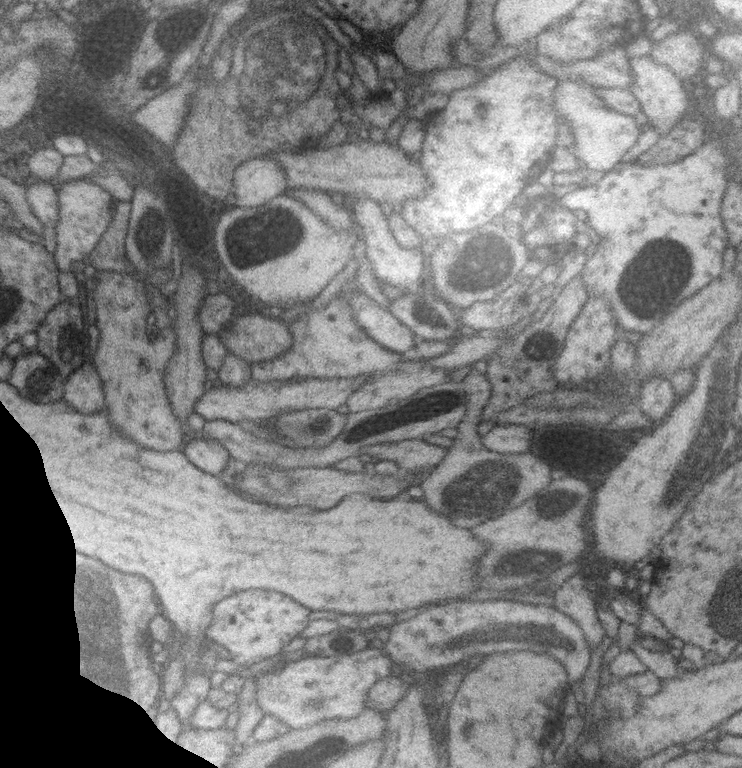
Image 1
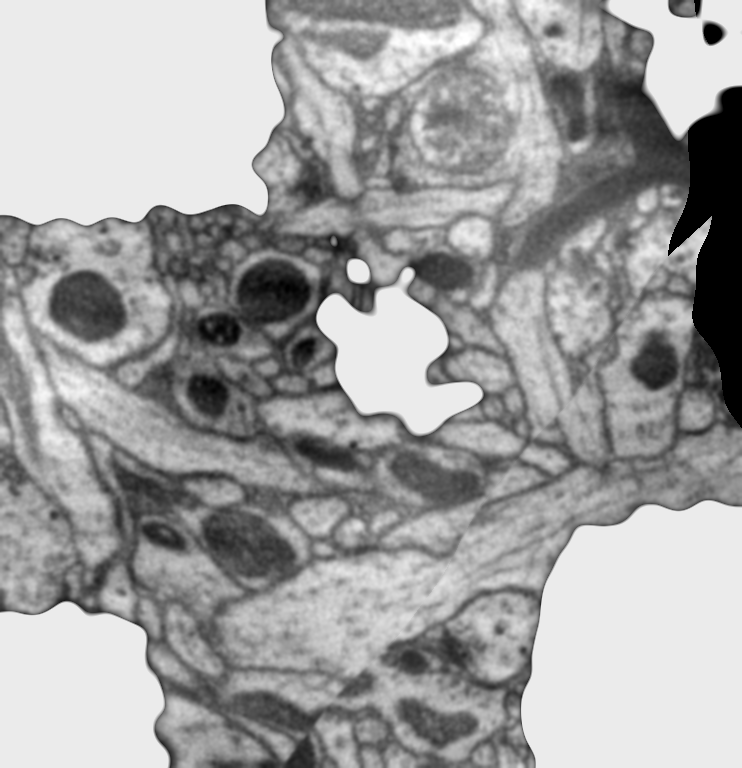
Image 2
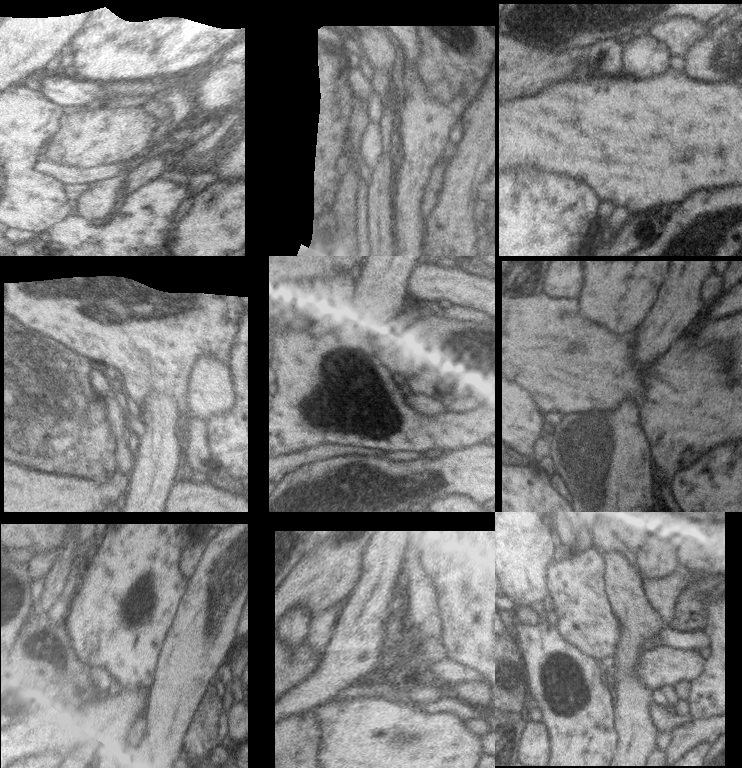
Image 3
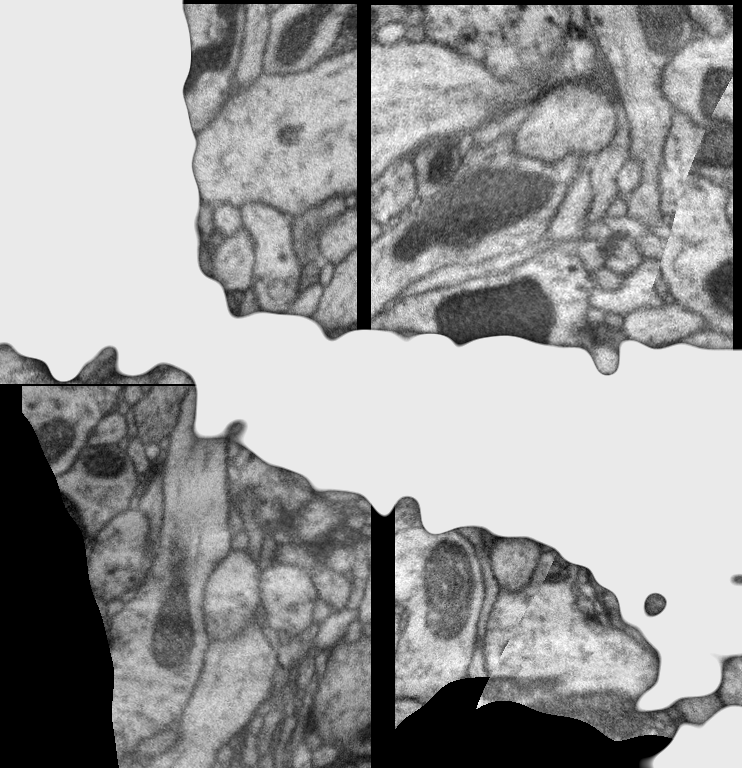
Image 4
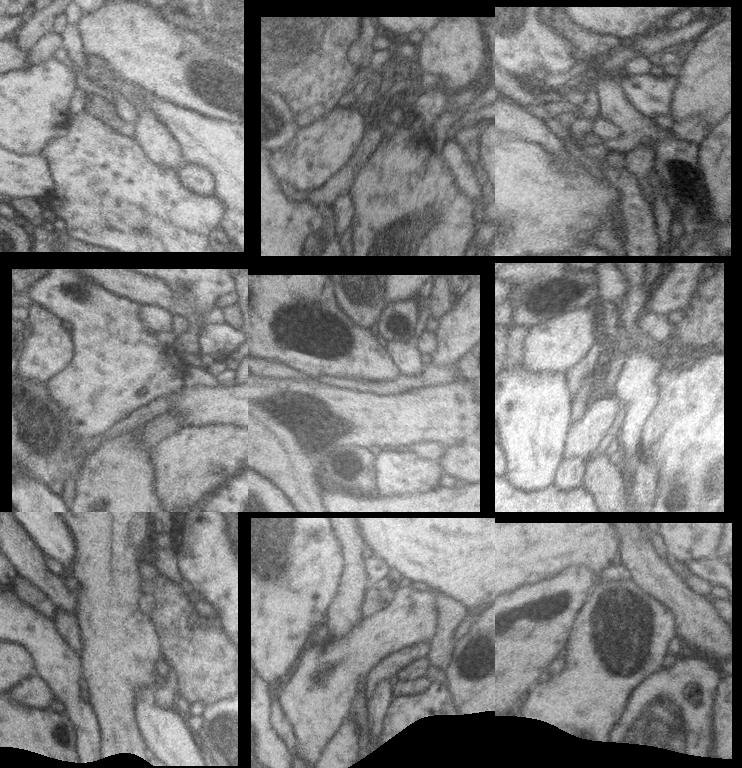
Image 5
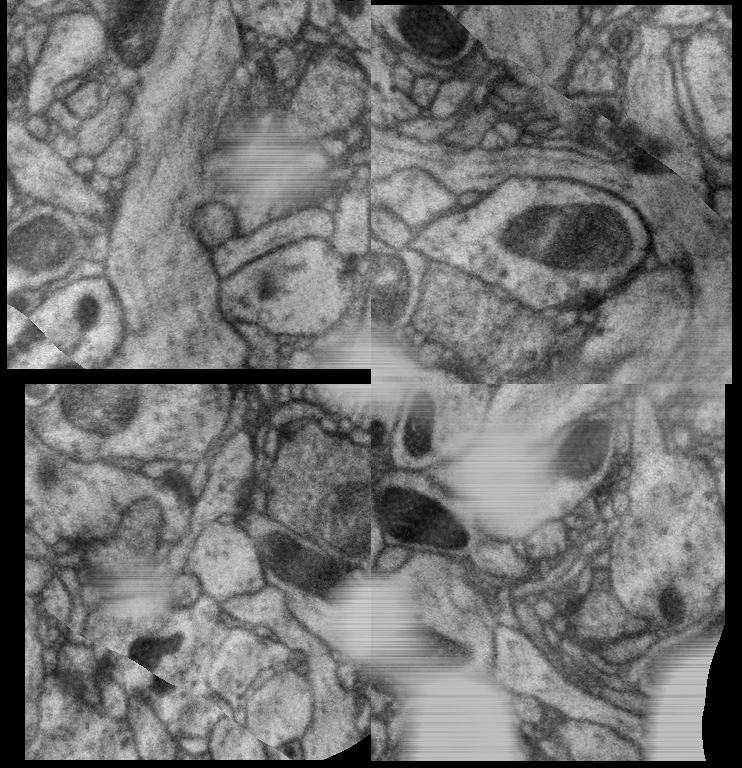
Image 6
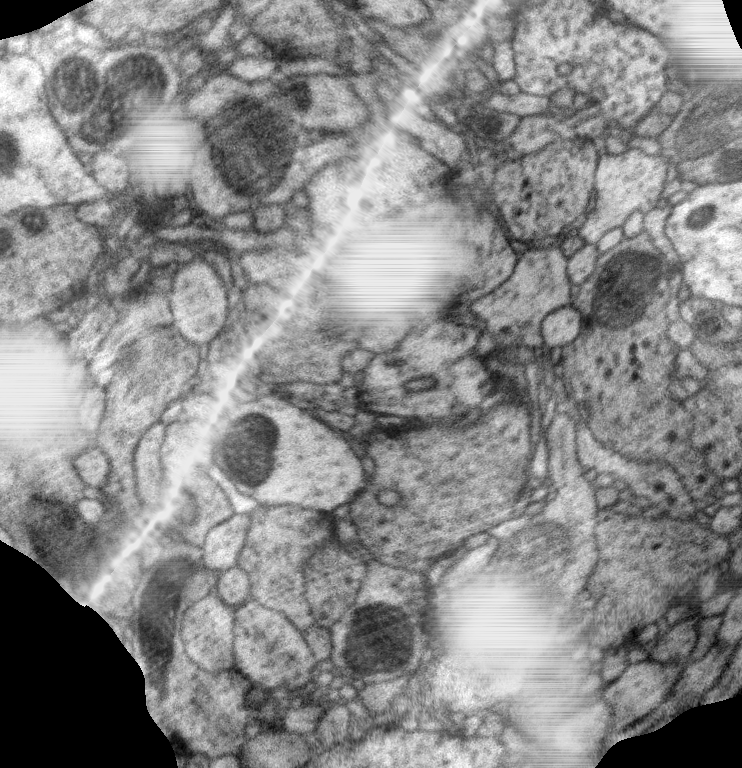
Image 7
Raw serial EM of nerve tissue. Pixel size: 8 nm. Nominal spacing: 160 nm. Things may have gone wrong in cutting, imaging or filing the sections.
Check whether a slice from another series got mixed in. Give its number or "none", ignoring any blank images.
7

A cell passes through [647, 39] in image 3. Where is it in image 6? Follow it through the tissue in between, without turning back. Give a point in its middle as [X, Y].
[593, 71]

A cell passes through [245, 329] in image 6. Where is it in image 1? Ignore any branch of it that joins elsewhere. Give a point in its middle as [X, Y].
[415, 455]

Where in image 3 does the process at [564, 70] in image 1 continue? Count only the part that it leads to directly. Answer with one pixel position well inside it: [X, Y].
[70, 176]

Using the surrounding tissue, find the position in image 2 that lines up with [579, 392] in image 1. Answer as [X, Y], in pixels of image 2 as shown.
[163, 428]

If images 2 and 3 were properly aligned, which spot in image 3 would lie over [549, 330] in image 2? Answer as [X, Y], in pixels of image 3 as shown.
[615, 629]

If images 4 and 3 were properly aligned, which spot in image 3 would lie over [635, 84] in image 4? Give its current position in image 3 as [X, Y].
[639, 386]

